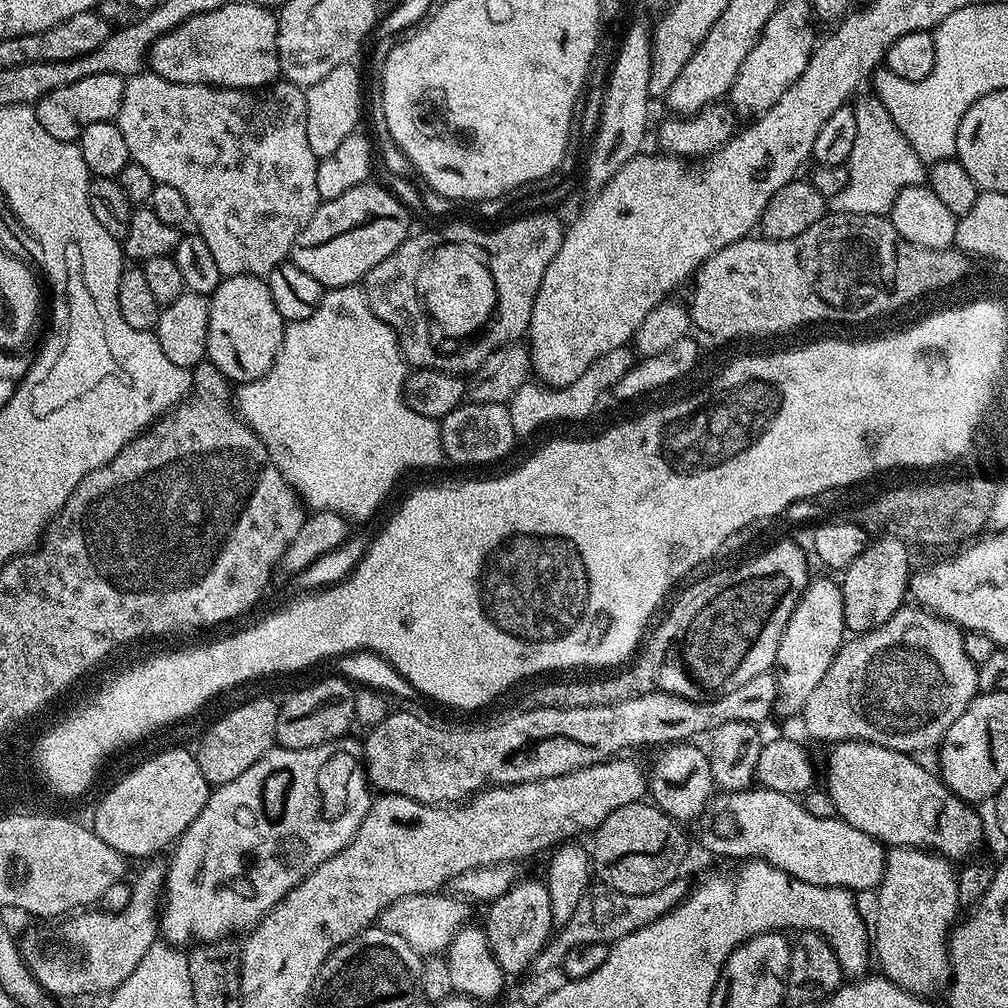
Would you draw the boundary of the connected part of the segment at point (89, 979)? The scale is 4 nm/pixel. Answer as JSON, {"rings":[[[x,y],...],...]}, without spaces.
{"rings":[[[150,860],[145,864],[147,865],[132,880],[130,902],[124,910],[106,912],[94,908],[64,920],[62,938],[68,945],[80,950],[81,964],[68,964],[62,958],[40,954],[38,942],[34,938],[21,941],[21,952],[28,968],[50,996],[59,999],[111,993],[132,974],[146,952],[159,939],[159,910],[167,867],[162,862],[158,863],[158,860]]]}

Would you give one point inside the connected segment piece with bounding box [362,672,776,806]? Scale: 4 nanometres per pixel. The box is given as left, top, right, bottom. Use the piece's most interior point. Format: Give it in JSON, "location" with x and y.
{"location":[403,756]}

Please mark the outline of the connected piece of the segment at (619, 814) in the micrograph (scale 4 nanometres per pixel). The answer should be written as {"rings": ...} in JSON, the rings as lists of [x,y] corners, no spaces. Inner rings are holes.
{"rings":[[[637,802],[618,806],[606,822],[596,827],[594,839],[590,844],[590,867],[595,879],[605,888],[622,894],[650,894],[650,890],[662,890],[666,882],[681,875],[680,867],[684,864],[684,832],[677,821],[671,820],[661,808],[651,802]]]}

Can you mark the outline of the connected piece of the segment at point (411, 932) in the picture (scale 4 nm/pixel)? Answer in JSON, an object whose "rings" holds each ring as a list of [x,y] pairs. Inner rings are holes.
{"rings":[[[439,891],[423,892],[394,901],[380,912],[379,927],[398,934],[422,958],[431,958],[447,953],[454,934],[469,923],[469,901]],[[444,895],[444,896],[440,896]]]}

